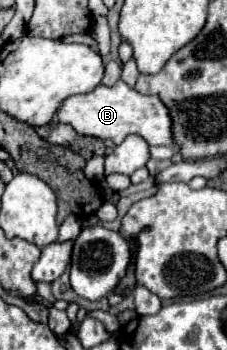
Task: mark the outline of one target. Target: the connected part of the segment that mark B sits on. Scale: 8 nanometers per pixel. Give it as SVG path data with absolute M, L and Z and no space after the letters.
M123 79L115 85L105 87L99 85L91 93L73 95L63 101L63 107L57 111L55 117L59 123L69 123L81 135L91 135L99 139L111 139L119 145L127 135L141 135L149 145L165 145L175 147L173 131L171 131L171 115L163 101L157 95L143 95L129 87Z

